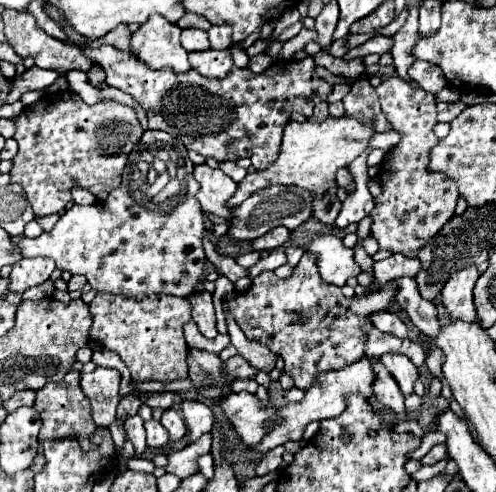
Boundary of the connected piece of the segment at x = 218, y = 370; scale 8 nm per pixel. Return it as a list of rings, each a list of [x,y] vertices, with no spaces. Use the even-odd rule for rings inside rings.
[[[190,350],[188,352],[188,366],[190,366],[190,380],[196,386],[196,392],[204,398],[218,398],[220,388],[224,384],[222,374],[222,360],[216,354],[204,350]]]

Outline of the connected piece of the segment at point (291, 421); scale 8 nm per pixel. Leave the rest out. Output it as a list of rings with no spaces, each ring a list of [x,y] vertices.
[[[364,356],[362,360],[342,368],[342,370],[332,370],[332,372],[326,372],[326,374],[320,374],[318,376],[318,382],[306,392],[304,400],[298,402],[298,404],[288,404],[284,408],[280,408],[280,416],[284,418],[284,422],[274,428],[272,432],[268,432],[260,444],[256,444],[254,448],[258,452],[268,452],[280,444],[284,444],[286,440],[294,440],[294,442],[300,442],[301,448],[306,446],[306,442],[303,439],[304,428],[314,422],[314,420],[326,420],[326,418],[334,418],[334,416],[340,416],[346,408],[346,398],[348,394],[362,394],[364,398],[370,398],[372,396],[372,384],[374,384],[374,378],[376,378],[376,370],[374,370],[374,362],[378,362],[380,358],[378,356]]]

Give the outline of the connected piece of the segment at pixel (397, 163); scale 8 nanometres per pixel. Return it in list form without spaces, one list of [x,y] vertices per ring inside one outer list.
[[[398,76],[384,78],[376,88],[376,94],[380,96],[382,112],[392,128],[402,132],[402,140],[384,158],[380,172],[382,194],[374,198],[376,206],[370,212],[374,220],[370,234],[378,242],[380,250],[416,258],[418,248],[432,240],[446,220],[454,216],[458,200],[458,188],[452,180],[448,180],[448,176],[426,170],[428,154],[438,144],[438,138],[432,134],[432,126],[436,124],[436,96],[424,92],[422,88],[408,86]]]

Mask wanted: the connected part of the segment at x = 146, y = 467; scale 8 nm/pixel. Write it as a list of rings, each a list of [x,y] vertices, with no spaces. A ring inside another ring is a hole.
[[[134,457],[128,460],[127,468],[134,471],[152,473],[156,466],[151,460]]]

